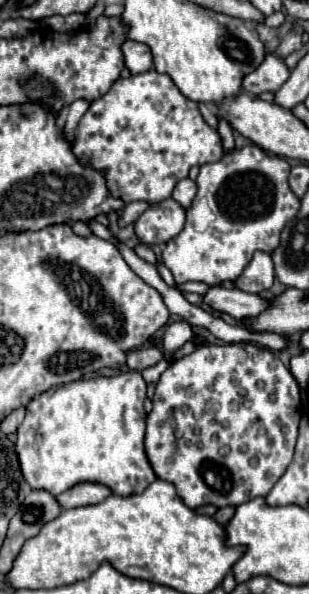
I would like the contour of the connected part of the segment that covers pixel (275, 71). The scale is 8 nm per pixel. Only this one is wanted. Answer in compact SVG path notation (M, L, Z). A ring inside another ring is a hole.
M267 54L265 60L253 72L243 76L243 92L253 96L261 92L277 92L287 78L289 70L285 62L273 54Z

